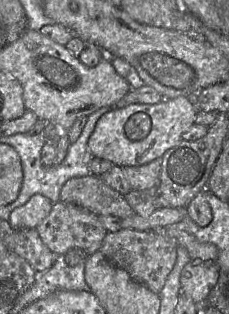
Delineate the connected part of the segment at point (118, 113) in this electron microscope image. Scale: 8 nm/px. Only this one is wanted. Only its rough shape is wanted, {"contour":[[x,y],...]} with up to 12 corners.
{"contour":[[187,96],[112,108],[88,140],[93,157],[142,166],[182,141]]}

